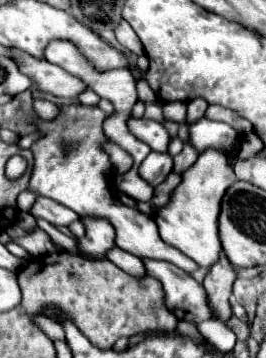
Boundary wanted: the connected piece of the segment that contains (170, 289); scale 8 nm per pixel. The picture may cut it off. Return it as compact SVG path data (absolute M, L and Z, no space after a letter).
M141 259L145 273L163 283L165 307L181 321L201 323L211 319L211 311L205 301L205 289L191 275L177 269L173 263L157 259Z

